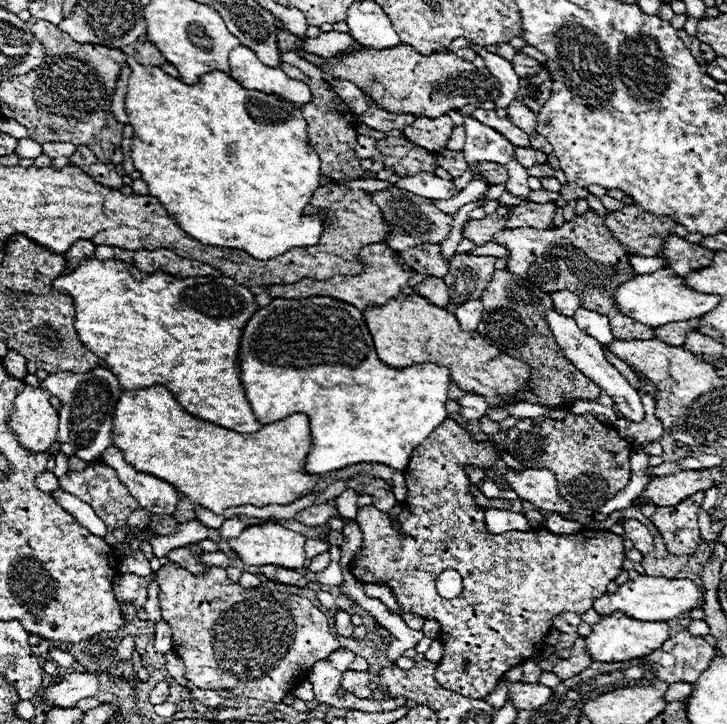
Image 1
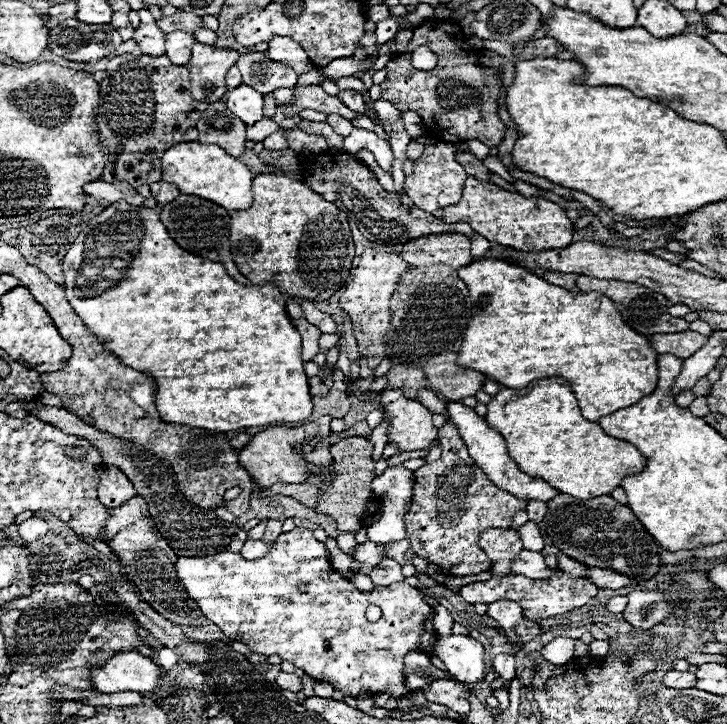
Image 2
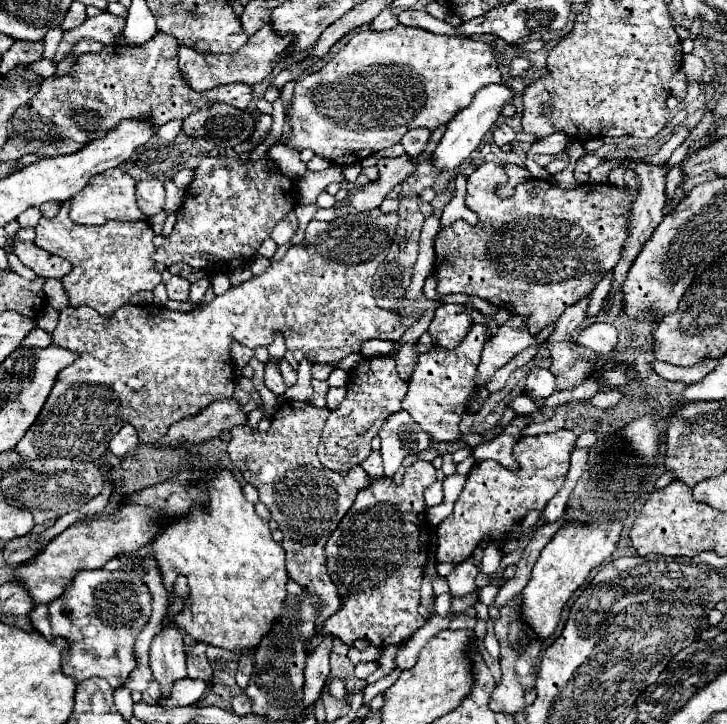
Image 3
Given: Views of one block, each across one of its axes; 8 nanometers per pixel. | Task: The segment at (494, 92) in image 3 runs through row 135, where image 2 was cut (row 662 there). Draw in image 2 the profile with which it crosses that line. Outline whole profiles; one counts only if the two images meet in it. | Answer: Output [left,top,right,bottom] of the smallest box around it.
[434,636,486,684]

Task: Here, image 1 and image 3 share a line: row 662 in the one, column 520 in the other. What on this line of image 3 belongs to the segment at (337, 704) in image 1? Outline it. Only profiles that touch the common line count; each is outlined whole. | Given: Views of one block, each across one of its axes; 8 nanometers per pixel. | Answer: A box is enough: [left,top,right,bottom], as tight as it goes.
[476,316,538,386]

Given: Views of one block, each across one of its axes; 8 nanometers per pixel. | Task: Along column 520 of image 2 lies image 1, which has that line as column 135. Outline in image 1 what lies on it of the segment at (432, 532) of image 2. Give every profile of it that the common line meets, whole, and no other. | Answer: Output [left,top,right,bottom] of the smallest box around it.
[60,460,140,530]

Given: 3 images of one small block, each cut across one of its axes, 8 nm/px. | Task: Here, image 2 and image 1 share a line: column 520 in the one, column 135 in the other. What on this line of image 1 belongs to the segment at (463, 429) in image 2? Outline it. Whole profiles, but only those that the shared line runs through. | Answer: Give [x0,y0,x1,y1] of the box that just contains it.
[102,446,178,514]

